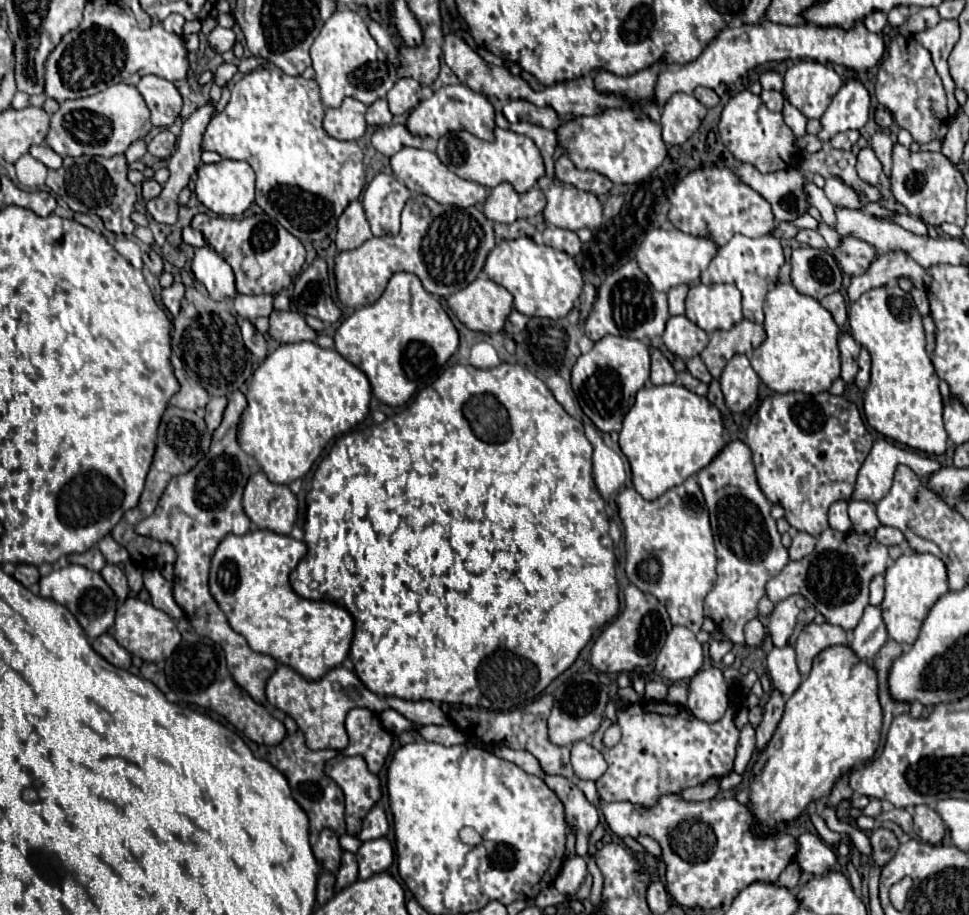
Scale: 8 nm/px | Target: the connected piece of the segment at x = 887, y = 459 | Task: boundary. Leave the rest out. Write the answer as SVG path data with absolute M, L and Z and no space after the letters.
M875 440L871 452L867 454L859 470L855 494L851 496L851 500L867 500L867 502L881 500L889 492L893 482L893 472L899 464L909 466L919 478L927 478L931 472L941 468L939 462L927 456L901 450L893 444L887 444L885 440Z

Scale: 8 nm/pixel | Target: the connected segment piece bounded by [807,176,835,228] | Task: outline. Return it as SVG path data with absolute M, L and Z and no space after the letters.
M807 176L807 198L811 198L811 206L815 206L821 212L821 222L829 224L831 228L835 228L835 214L833 214L833 204L827 200L827 196L823 194L821 188L817 188L811 178Z

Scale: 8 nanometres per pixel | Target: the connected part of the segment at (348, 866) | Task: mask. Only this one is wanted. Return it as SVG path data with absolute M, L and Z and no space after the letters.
M343 852L343 856L341 856L341 868L339 868L337 878L335 878L335 892L347 888L355 880L357 880L357 860L355 860L355 854Z

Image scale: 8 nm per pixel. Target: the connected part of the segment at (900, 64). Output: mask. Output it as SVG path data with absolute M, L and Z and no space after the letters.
M899 34L889 42L885 60L877 74L875 94L879 104L893 114L895 122L901 128L911 132L915 142L927 144L947 134L949 114L947 114L947 98L945 98L941 78L935 72L931 54L913 38L905 38Z

